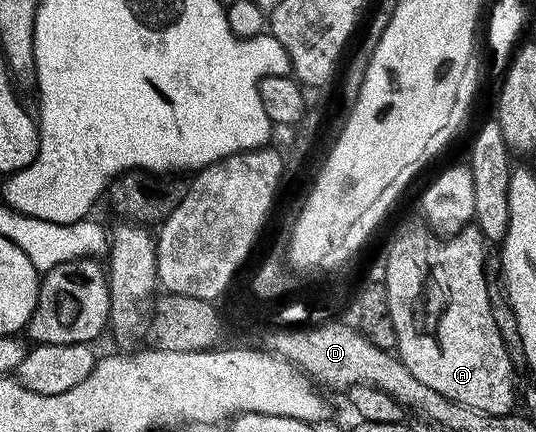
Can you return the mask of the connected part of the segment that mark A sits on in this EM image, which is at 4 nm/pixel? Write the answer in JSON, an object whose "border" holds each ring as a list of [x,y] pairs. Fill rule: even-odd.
{"border":[[[474,223],[445,240],[450,249],[446,249],[446,261],[442,261],[442,281],[450,289],[450,313],[442,321],[442,361],[422,369],[420,383],[428,383],[432,391],[440,391],[440,395],[464,403],[464,407],[488,411],[488,415],[513,413],[516,368],[492,313],[492,292],[486,286],[488,242]]]}

